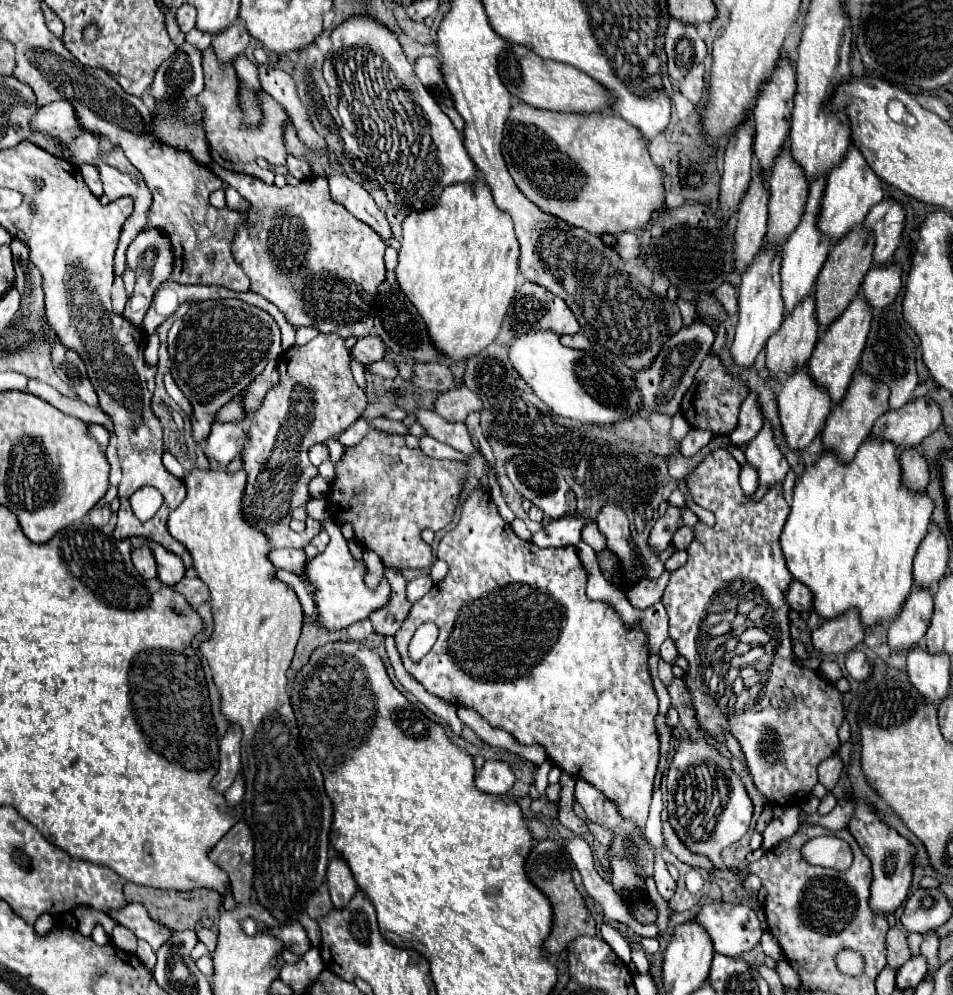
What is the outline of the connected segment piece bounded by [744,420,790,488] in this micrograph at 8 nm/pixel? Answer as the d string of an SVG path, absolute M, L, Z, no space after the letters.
M766 420L758 436L750 442L748 450L744 452L748 462L758 470L760 474L760 486L782 486L782 480L788 472L788 460L780 452L778 444L774 442L774 432L772 424Z

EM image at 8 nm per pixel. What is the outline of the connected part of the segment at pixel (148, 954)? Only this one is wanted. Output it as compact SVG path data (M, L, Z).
M138 939L138 947L135 954L149 971L154 969L156 953L145 940Z

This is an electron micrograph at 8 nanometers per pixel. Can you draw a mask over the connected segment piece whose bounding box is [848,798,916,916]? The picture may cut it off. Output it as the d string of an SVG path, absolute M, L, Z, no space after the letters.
M862 798L854 800L854 814L848 822L848 832L854 836L854 840L858 842L858 846L862 848L862 852L870 858L872 862L872 908L876 912L882 912L884 916L888 916L890 912L896 912L896 908L906 900L906 894L910 890L912 884L912 862L914 862L914 854L916 848L904 838L900 836L894 828L890 828L876 812L870 804L866 804Z

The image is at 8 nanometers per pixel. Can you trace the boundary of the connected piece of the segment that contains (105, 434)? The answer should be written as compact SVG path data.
M88 423L89 434L96 438L101 445L102 450L105 450L109 443L109 432L103 426L93 423Z

